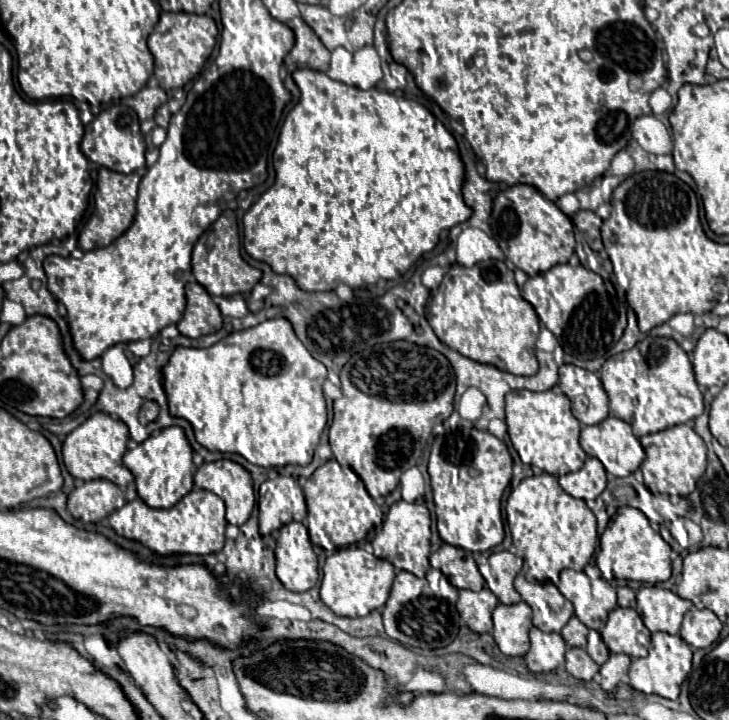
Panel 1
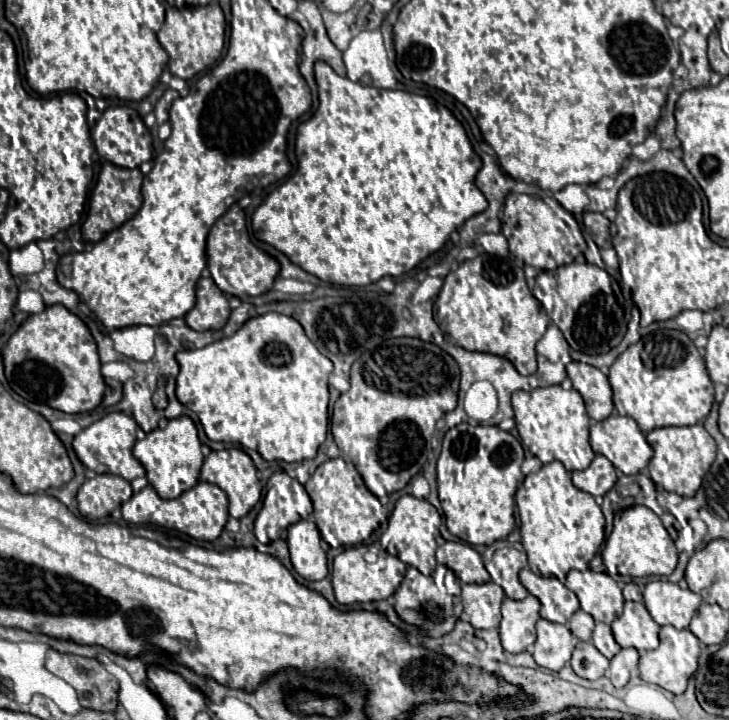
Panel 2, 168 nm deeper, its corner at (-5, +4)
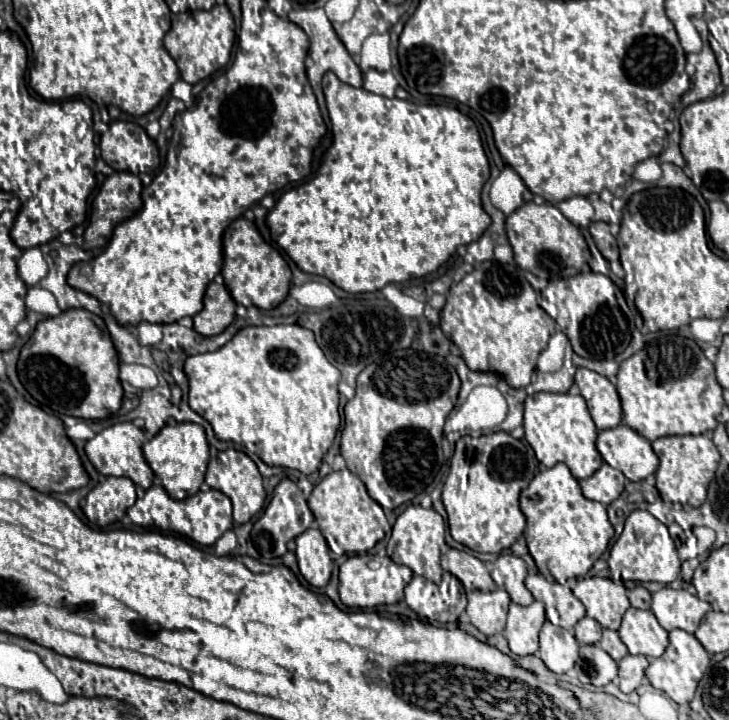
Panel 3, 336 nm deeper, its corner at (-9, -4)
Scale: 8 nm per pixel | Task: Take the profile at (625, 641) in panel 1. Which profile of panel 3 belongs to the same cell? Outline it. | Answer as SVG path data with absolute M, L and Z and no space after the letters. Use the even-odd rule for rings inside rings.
M628 608L618 634L630 654L658 658L668 646L668 632L658 624L650 610Z

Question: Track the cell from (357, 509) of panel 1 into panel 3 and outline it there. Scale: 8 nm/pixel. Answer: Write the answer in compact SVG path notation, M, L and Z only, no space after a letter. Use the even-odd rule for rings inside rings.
M350 470L330 472L322 482L318 482L308 498L308 506L330 550L337 555L364 554L374 548L374 544L382 540L388 530L382 508L368 496L364 482Z

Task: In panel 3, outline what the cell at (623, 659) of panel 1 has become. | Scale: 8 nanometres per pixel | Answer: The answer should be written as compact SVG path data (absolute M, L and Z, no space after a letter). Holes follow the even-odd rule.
M628 654L626 658L622 658L618 662L618 668L620 668L620 672L618 672L618 676L620 676L620 690L626 692L626 694L634 692L642 684L642 680L644 680L646 666L648 666L648 660L642 658L642 656Z

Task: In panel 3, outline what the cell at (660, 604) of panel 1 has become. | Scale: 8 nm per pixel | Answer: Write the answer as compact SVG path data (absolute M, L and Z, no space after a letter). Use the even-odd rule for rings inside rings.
M670 586L652 594L652 612L660 626L668 632L674 628L696 632L700 620L710 610L710 604L690 594L688 590L674 590Z

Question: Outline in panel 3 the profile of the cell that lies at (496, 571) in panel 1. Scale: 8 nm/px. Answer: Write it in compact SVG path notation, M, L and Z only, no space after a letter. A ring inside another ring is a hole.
M500 554L500 558L493 566L491 576L499 587L504 587L510 594L512 602L516 602L520 606L530 606L534 602L534 596L524 586L527 568L522 558L512 556L512 554Z

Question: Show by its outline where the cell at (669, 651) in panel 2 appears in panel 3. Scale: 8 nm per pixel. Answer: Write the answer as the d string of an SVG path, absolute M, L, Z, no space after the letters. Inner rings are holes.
M672 630L666 652L660 658L650 660L650 666L646 668L646 678L650 680L650 684L654 688L666 692L674 702L688 704L694 698L698 682L700 682L704 670L708 668L708 664L710 664L710 656L704 650L704 646L696 640L694 634L688 634L684 630Z

